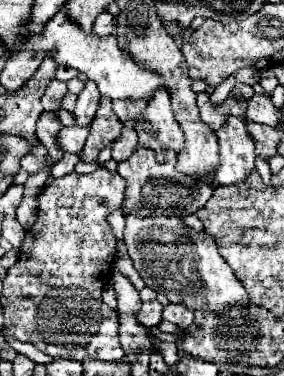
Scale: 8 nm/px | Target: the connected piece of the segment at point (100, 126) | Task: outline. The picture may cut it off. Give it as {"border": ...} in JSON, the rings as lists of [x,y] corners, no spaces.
{"border":[[[102,99],[100,101],[100,109],[98,109],[98,113],[94,117],[94,123],[92,123],[90,135],[86,139],[86,145],[80,151],[80,161],[92,163],[98,157],[98,151],[106,143],[110,143],[116,137],[120,137],[122,127],[124,125],[120,123],[120,119],[116,117],[116,113],[112,111],[112,101],[110,99]]]}

